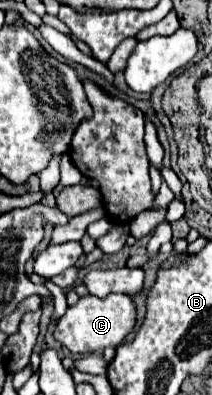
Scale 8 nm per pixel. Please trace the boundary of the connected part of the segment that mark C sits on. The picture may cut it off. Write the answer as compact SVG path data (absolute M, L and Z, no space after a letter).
M85 295L75 305L67 307L67 313L59 319L55 327L55 339L67 347L73 355L103 351L105 347L117 347L127 333L133 331L135 325L135 303L129 295L109 295L109 297L93 297Z

